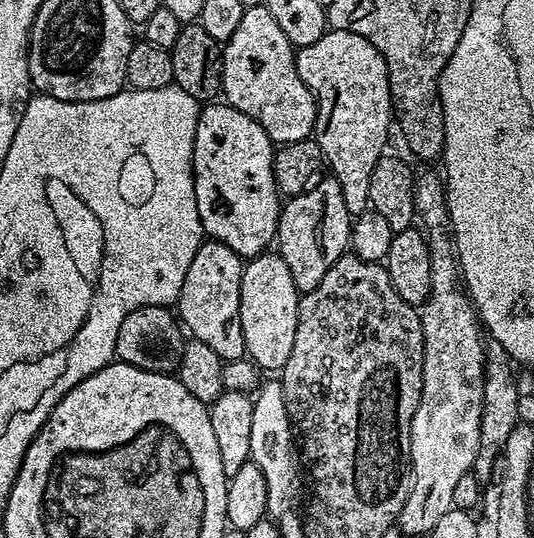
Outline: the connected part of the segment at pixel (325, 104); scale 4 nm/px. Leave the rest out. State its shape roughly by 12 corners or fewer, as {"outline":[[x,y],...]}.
{"outline":[[354,31],[296,52],[313,135],[350,216],[394,122],[387,65]]}

